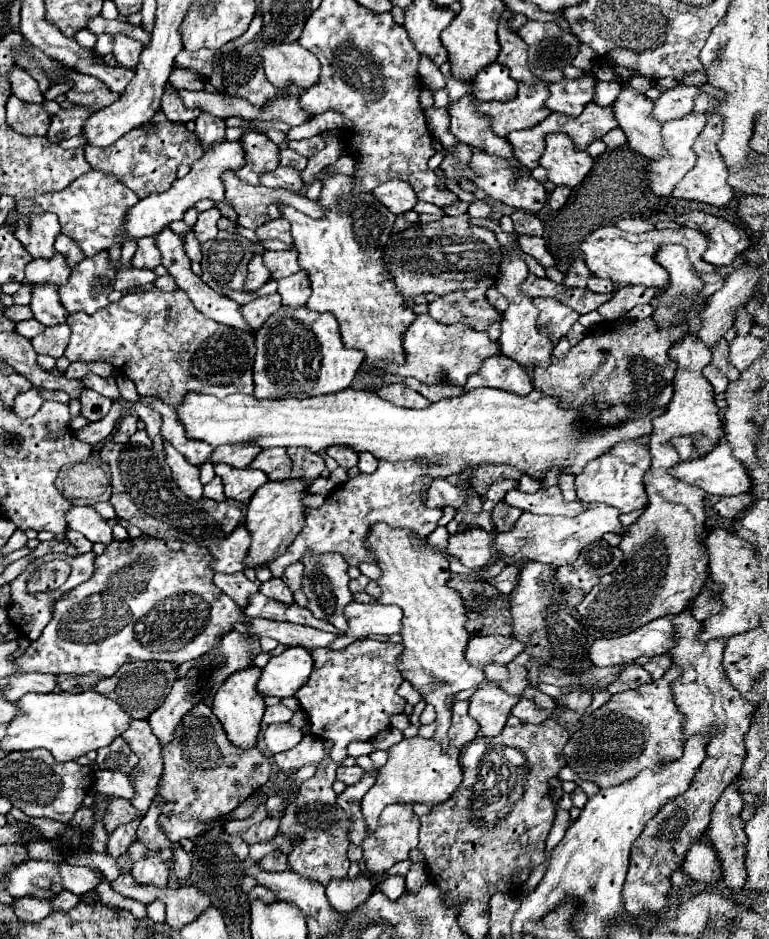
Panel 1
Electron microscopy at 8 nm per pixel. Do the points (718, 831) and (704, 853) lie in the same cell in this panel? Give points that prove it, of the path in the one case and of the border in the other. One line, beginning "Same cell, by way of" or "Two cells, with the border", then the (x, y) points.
Two cells, with the border (706, 836), (707, 839), (710, 840), (711, 845), (713, 845), (714, 850), (716, 850), (716, 854), (718, 855), (721, 864), (723, 879)

